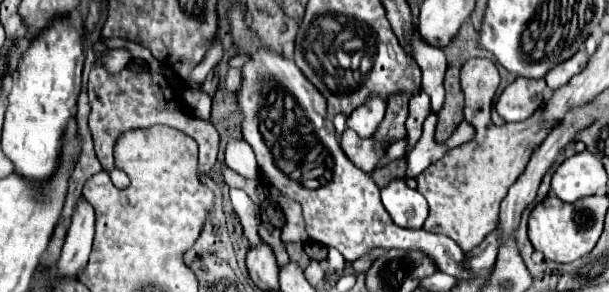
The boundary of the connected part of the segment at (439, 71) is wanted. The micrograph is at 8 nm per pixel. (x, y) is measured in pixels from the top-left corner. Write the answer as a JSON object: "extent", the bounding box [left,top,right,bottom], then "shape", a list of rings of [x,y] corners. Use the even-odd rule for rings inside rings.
{"extent":[410,36,446,112],"shape":[[[418,36],[410,38],[412,56],[422,70],[422,90],[432,98],[432,112],[438,112],[444,104],[444,72],[446,72],[446,56],[440,48],[424,44]]]}

